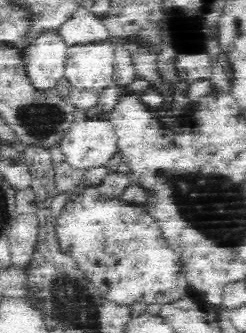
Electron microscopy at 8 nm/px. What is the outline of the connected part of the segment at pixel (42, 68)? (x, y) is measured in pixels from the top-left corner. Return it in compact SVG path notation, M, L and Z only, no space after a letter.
M55 30L44 33L32 45L22 47L25 55L25 72L30 84L38 91L55 89L64 78L66 63L65 43Z

